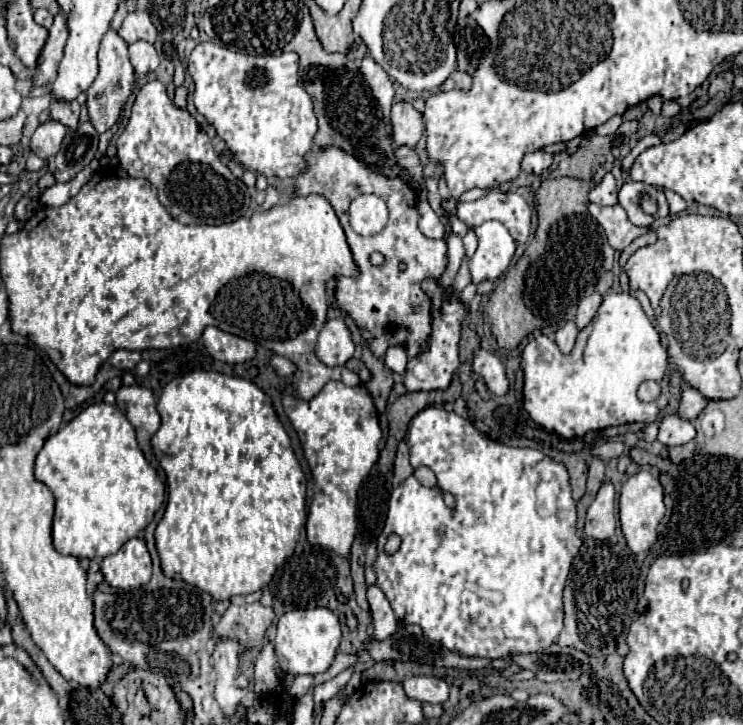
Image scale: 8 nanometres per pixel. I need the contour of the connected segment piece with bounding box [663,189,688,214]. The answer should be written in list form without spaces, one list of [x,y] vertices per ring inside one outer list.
[[[664,189],[663,190],[666,200],[669,205],[669,211],[671,214],[675,214],[677,212],[686,210],[688,205],[686,201],[679,196],[677,193],[673,192],[672,190]]]

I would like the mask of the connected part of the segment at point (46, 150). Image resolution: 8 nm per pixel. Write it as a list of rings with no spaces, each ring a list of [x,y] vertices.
[[[50,119],[46,123],[40,123],[40,127],[32,135],[30,147],[42,159],[54,157],[58,153],[58,149],[60,149],[64,133],[66,133],[66,127],[62,123],[58,123],[58,121],[54,121],[54,119]]]

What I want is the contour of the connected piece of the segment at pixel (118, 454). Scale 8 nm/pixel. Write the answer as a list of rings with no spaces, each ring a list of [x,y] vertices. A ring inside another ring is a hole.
[[[94,403],[94,405],[86,407],[64,429],[60,429],[56,435],[52,435],[52,437],[46,439],[46,443],[42,445],[40,453],[36,455],[36,479],[40,479],[42,483],[46,483],[50,487],[50,491],[54,493],[54,499],[56,499],[56,513],[54,513],[54,523],[52,523],[52,541],[54,541],[54,547],[56,547],[58,553],[72,555],[76,559],[82,559],[82,557],[104,559],[106,555],[112,555],[114,551],[118,551],[128,539],[136,537],[154,519],[154,513],[164,503],[164,493],[166,493],[164,491],[164,483],[158,479],[156,471],[148,465],[148,461],[144,459],[144,455],[142,455],[142,451],[140,451],[140,447],[136,443],[134,427],[128,423],[128,419],[122,415],[122,411],[118,411],[116,405],[108,405],[108,403]]]

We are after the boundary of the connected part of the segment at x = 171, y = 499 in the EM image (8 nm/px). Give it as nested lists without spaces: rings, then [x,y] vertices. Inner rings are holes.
[[[194,371],[184,377],[172,379],[158,399],[158,413],[162,417],[160,429],[152,437],[152,449],[160,463],[160,467],[166,473],[166,485],[168,485],[168,505],[162,521],[156,527],[156,549],[160,555],[160,565],[166,577],[182,579],[206,593],[210,593],[216,601],[226,601],[234,595],[248,595],[262,587],[266,587],[276,569],[294,553],[296,541],[300,537],[301,530],[306,523],[306,479],[300,469],[300,463],[292,451],[292,443],[288,433],[284,431],[280,419],[276,417],[276,411],[272,409],[270,397],[256,387],[252,381],[230,377],[216,371]]]

